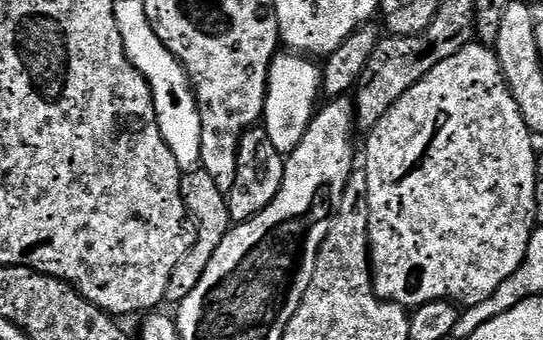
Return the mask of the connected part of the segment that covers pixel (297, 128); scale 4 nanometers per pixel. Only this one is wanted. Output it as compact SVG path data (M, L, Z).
M291 51L276 56L269 71L267 102L263 108L261 121L269 139L273 139L273 147L277 147L279 153L289 155L301 143L312 117L317 112L315 100L320 100L320 97L321 69L314 60Z

